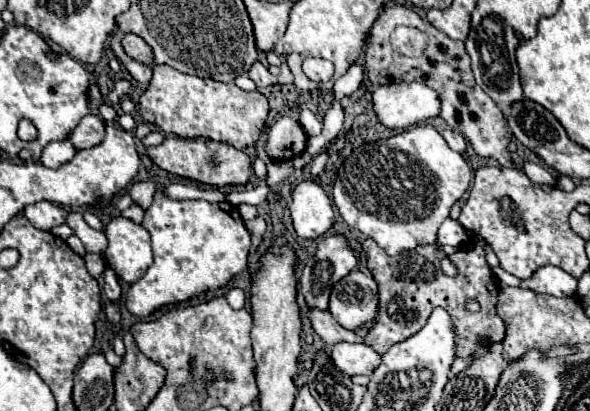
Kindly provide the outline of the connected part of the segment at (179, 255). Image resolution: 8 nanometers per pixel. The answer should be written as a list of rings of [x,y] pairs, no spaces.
[[[159,189],[151,207],[145,211],[141,225],[151,235],[155,261],[127,291],[125,307],[131,315],[147,317],[169,303],[181,303],[187,299],[197,299],[205,291],[217,291],[247,267],[251,235],[245,229],[237,207],[227,201],[175,201]]]

